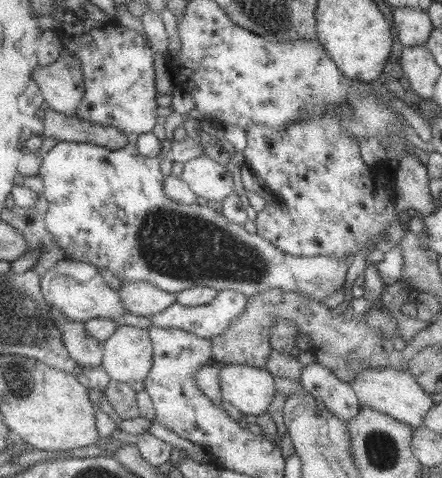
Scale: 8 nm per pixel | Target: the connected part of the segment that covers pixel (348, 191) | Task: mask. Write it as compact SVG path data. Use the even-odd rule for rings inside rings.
M322 114L320 118L312 118L306 124L306 136L288 135L288 128L292 124L300 123L300 120L292 120L284 128L268 128L264 124L254 124L246 128L247 145L244 150L245 163L250 165L254 173L266 182L272 189L276 200L281 203L280 207L274 204L266 204L266 207L258 212L256 218L257 233L272 243L282 252L292 256L312 257L326 255L336 259L348 258L349 262L358 251L369 247L370 253L366 256L368 269L372 263L382 277L383 284L394 284L404 277L404 254L402 254L402 242L400 239L406 237L409 228L405 228L396 208L398 193L394 190L393 184L396 173L386 166L386 162L376 166L367 165L360 156L359 141L352 140L344 128L342 122L335 115ZM381 233L385 233L384 239L378 239L374 246L369 245L375 241Z

